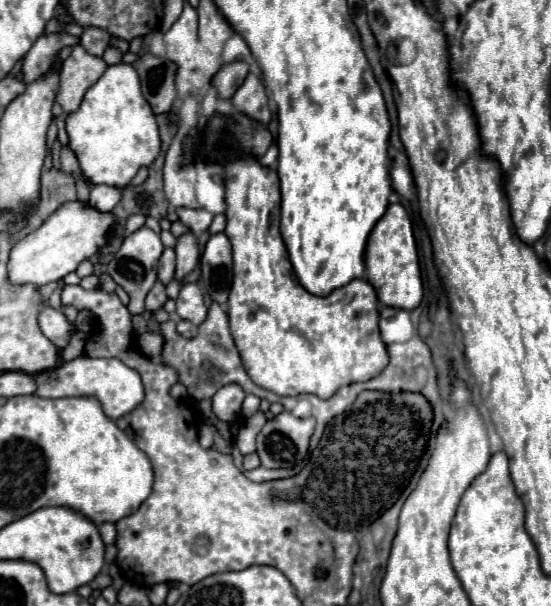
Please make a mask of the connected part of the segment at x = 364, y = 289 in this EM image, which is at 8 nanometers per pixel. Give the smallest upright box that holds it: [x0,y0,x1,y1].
[224,156,388,398]

